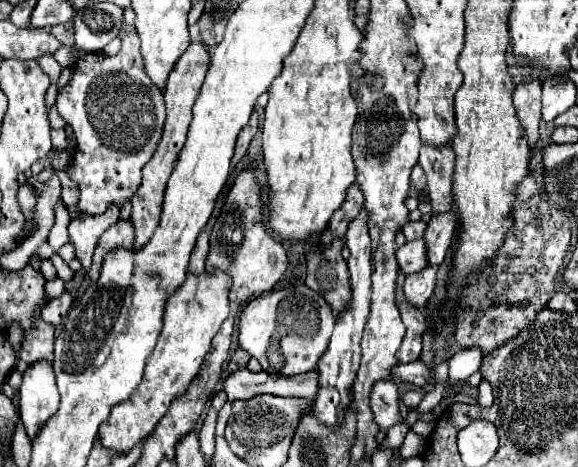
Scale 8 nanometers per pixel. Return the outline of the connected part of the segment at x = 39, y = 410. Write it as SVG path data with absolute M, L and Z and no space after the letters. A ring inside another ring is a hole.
M37 361L27 367L19 389L19 399L21 399L21 419L25 431L33 439L33 435L37 435L41 425L53 413L57 413L59 407L55 373L47 361Z

